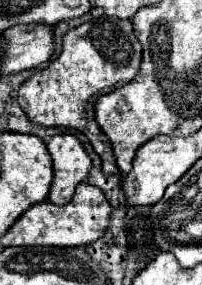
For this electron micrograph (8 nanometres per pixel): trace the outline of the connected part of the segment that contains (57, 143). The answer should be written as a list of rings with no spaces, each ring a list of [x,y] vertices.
[[[70,133],[54,135],[46,147],[54,163],[54,181],[48,199],[54,205],[66,205],[72,201],[76,185],[88,177],[92,161],[82,143]]]

